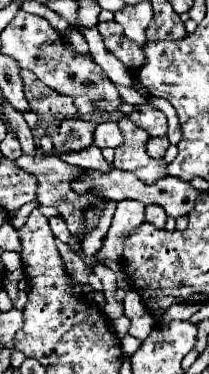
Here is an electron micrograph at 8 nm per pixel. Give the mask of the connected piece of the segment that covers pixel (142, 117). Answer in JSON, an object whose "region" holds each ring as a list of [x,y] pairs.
{"region":[[[147,103],[147,105],[137,105],[137,107],[129,113],[129,119],[131,119],[137,127],[145,129],[151,137],[161,137],[161,135],[167,133],[167,117],[165,117],[159,109],[151,107],[149,103]]]}

